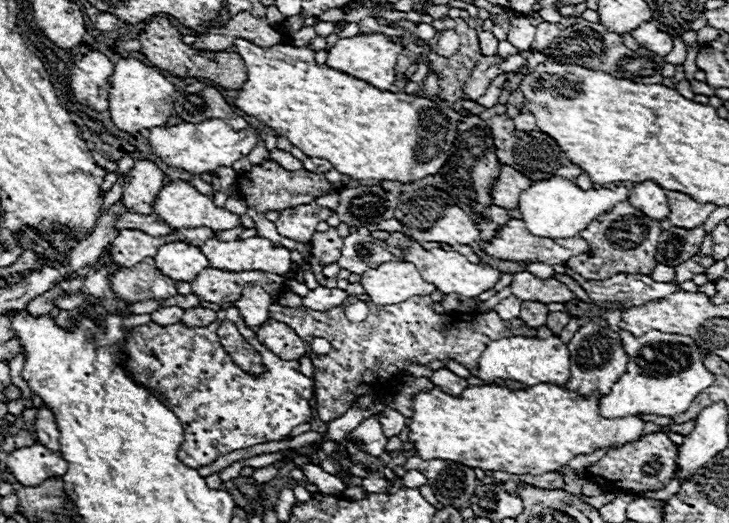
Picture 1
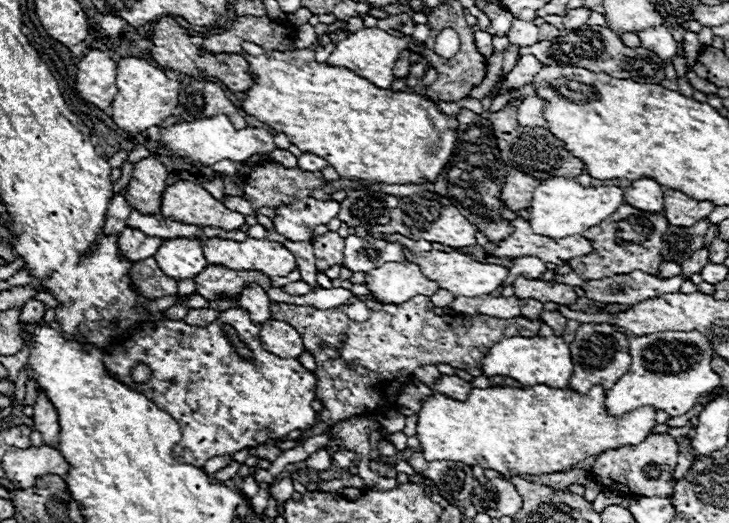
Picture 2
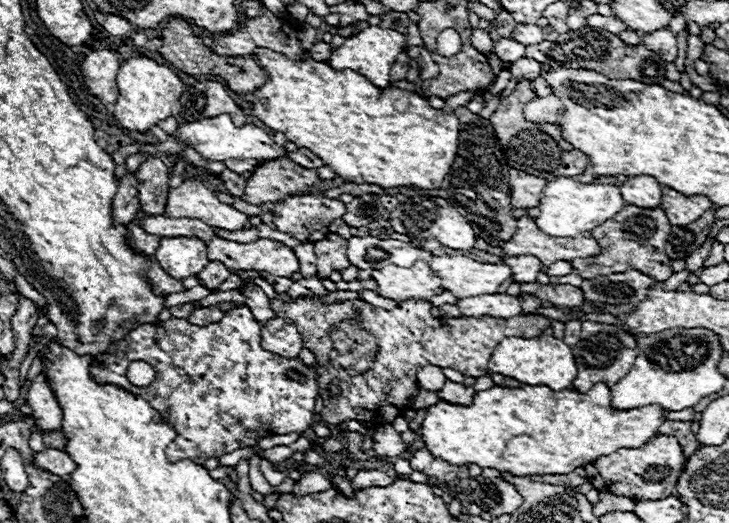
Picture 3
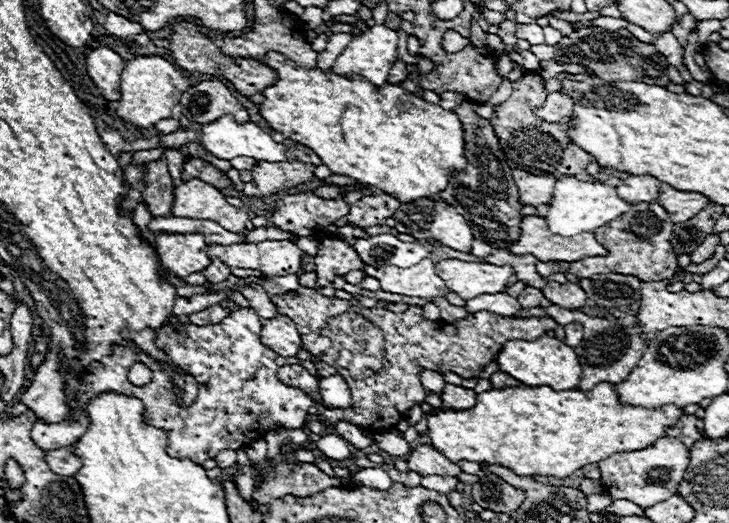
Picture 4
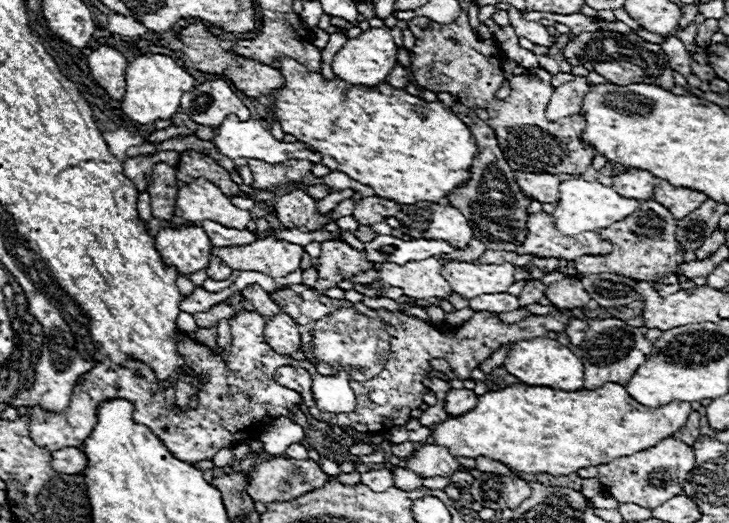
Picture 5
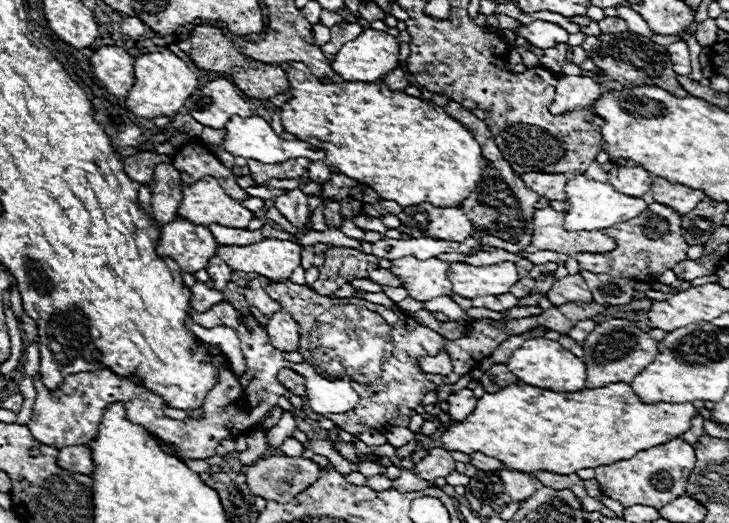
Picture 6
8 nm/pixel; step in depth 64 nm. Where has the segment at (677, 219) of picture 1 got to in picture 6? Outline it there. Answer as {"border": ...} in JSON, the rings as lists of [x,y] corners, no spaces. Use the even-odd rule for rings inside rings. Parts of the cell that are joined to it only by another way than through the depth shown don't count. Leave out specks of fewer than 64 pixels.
{"border":[[[654,176],[654,186],[652,186],[652,198],[664,206],[670,206],[676,210],[680,216],[688,214],[690,210],[696,208],[696,204],[704,198],[706,194],[702,190],[694,190],[688,186],[680,184],[670,184],[664,178]]]}

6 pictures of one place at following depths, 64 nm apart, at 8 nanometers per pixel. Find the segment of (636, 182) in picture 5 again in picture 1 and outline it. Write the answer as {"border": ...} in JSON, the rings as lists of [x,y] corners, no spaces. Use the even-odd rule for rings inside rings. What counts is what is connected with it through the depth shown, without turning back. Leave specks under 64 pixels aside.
{"border":[[[642,182],[642,184],[636,184],[632,190],[630,190],[630,196],[628,196],[628,202],[642,210],[648,218],[652,220],[666,220],[668,214],[670,214],[670,208],[668,208],[668,200],[666,200],[666,194],[664,190],[654,184],[654,182]]]}

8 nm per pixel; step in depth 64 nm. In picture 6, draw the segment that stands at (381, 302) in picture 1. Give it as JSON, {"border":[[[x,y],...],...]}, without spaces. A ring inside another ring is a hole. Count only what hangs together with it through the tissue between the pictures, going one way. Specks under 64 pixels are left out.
{"border":[[[402,258],[390,266],[390,272],[402,280],[408,296],[420,302],[432,300],[436,296],[452,296],[452,284],[448,282],[446,270],[448,262],[438,258]]]}

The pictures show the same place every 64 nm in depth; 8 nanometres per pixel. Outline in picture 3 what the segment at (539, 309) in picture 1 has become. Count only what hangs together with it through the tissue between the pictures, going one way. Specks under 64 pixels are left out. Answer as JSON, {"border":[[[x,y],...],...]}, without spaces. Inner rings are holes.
{"border":[[[520,294],[518,300],[522,302],[522,312],[524,314],[534,314],[534,310],[538,310],[542,306],[542,300],[540,298],[534,298],[534,296],[524,296]]]}

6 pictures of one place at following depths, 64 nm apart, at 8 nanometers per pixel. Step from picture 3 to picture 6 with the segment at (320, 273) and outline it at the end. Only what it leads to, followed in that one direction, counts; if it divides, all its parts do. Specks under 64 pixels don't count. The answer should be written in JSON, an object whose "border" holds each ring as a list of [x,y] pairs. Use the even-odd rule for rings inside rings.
{"border":[[[330,246],[324,254],[320,278],[312,284],[312,290],[318,290],[318,294],[332,294],[350,280],[368,278],[368,274],[378,268],[378,260],[372,254],[354,248]]]}

